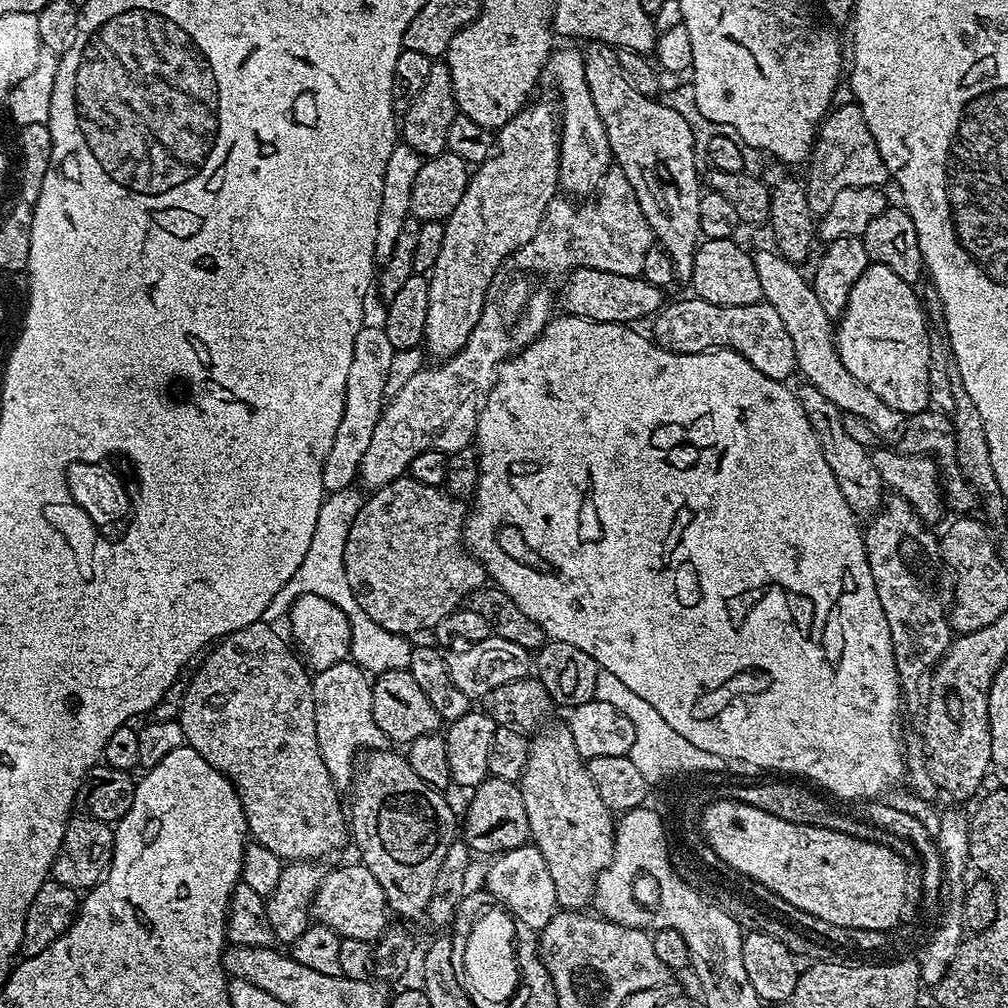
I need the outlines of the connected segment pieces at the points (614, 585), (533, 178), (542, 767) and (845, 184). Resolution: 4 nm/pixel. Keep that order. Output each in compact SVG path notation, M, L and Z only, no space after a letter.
M560 314L549 320L544 333L533 344L501 364L496 372L494 386L484 399L484 409L480 411L476 427L474 447L480 473L464 518L464 547L468 549L472 559L484 567L491 583L501 588L510 598L514 598L514 603L529 618L534 618L538 626L542 626L548 640L570 642L570 646L586 650L586 654L590 654L590 658L594 658L594 662L600 665L603 671L615 674L629 690L634 690L634 694L639 694L645 702L650 702L650 706L654 706L654 710L658 710L658 714L666 718L666 723L674 726L674 730L678 730L678 734L682 734L686 742L694 742L698 750L706 750L706 754L718 754L725 762L741 760L742 763L753 764L756 768L769 768L772 772L780 772L776 774L787 774L789 777L803 778L805 781L817 780L825 793L833 792L840 800L865 802L883 797L883 792L891 784L898 783L906 776L906 752L904 756L904 744L900 741L902 689L900 675L896 669L894 646L890 638L890 626L886 626L886 614L882 614L882 602L878 602L878 590L874 586L874 574L870 574L862 528L861 525L856 525L858 517L850 510L846 498L842 498L838 482L834 482L834 470L830 470L830 465L826 462L819 438L811 429L806 411L799 404L797 393L792 388L788 389L787 383L766 378L766 374L754 370L754 366L750 366L750 362L746 362L742 354L729 348L713 348L710 352L698 354L678 354L659 348L655 340L645 333L644 337L642 333L635 332L636 330L626 324L594 322L586 318Z
M540 100L537 104L529 103L495 133L491 156L475 165L468 178L466 194L462 194L462 202L458 202L458 206L454 206L454 214L443 221L442 250L428 276L430 310L426 310L423 347L429 357L436 356L432 358L443 362L458 354L462 346L466 346L470 330L478 326L484 295L494 274L500 269L504 259L526 246L526 242L530 242L530 238L538 234L538 226L546 214L548 203L557 199L559 181L560 118L557 105L548 100Z
M567 723L544 726L531 737L526 758L526 770L519 780L522 802L526 802L526 818L530 822L530 840L546 858L546 867L554 881L556 903L564 910L584 910L593 903L596 879L603 868L612 861L614 847L614 813L602 802L598 786L590 782L588 766L574 746Z
M855 102L844 104L841 108L833 107L821 120L807 168L808 180L804 184L804 193L810 202L813 217L816 218L824 216L826 210L834 206L834 198L838 198L842 190L880 188L890 180L882 154L878 154L874 134L870 134L870 126L866 126L866 118Z

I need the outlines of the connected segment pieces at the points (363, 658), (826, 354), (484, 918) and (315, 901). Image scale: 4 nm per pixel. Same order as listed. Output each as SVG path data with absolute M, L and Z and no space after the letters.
M353 486L346 490L327 493L318 510L318 522L314 525L314 538L310 538L310 546L306 550L306 558L302 558L302 566L294 570L290 582L274 594L270 606L266 606L263 623L275 625L276 620L283 621L288 616L292 604L303 595L317 595L332 602L349 620L350 626L350 660L357 664L366 674L379 674L386 670L407 668L413 641L407 636L390 634L390 630L382 630L362 606L358 606L358 598L354 598L354 590L350 586L350 578L346 578L344 555L346 554L346 534L350 534L350 526L354 526L354 518L365 502L360 496L361 489Z
M775 250L757 251L754 259L758 282L762 282L763 303L774 306L774 310L778 310L778 318L782 318L786 325L790 342L794 342L794 358L799 375L804 375L807 383L817 387L819 393L831 400L841 414L854 414L862 418L862 422L869 424L881 437L891 432L899 433L906 423L904 413L886 406L886 402L874 394L874 390L862 386L862 382L858 382L858 378L854 378L846 366L842 366L842 358L838 358L836 349L833 321L828 319L826 310L822 310L818 303L818 294L814 294L809 277L803 276L797 265L782 258Z
M493 906L479 916L467 938L462 973L465 985L475 999L503 1005L516 992L520 967L517 966L515 938L516 923L507 909Z
M359 862L344 864L333 872L327 871L319 890L312 899L311 915L315 923L325 924L341 938L358 938L376 942L389 927L390 909L382 886L378 886L378 878L370 874L370 870Z

